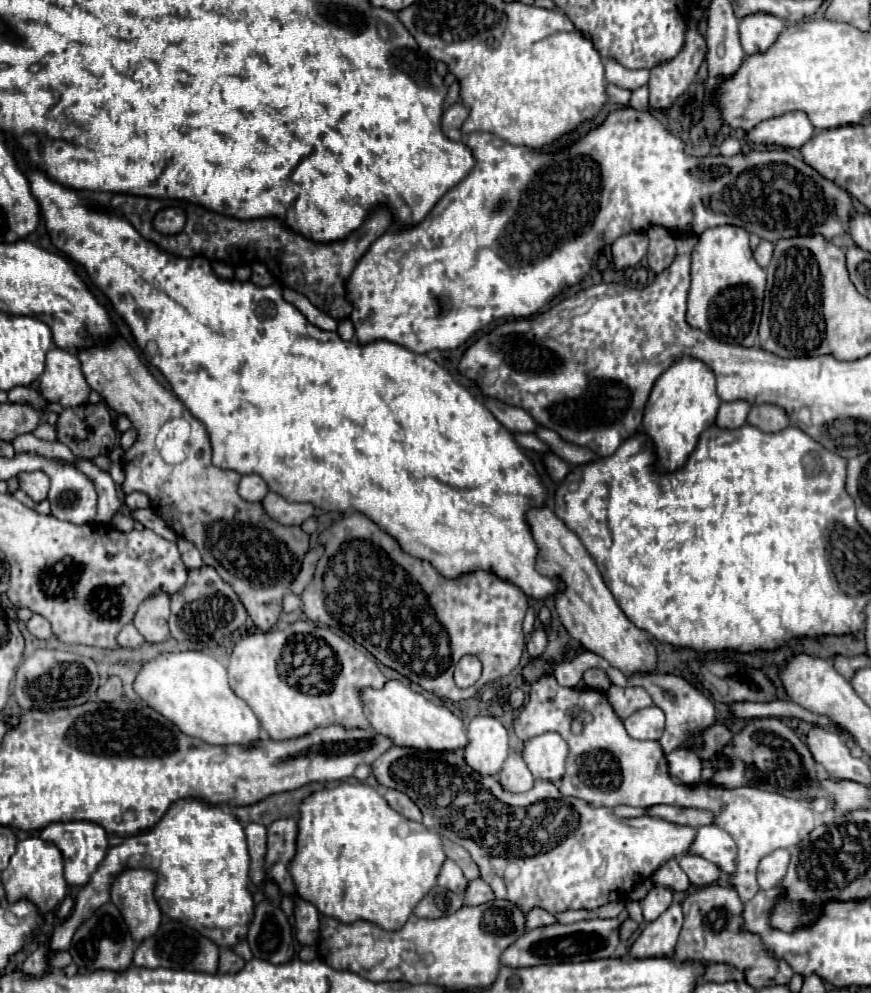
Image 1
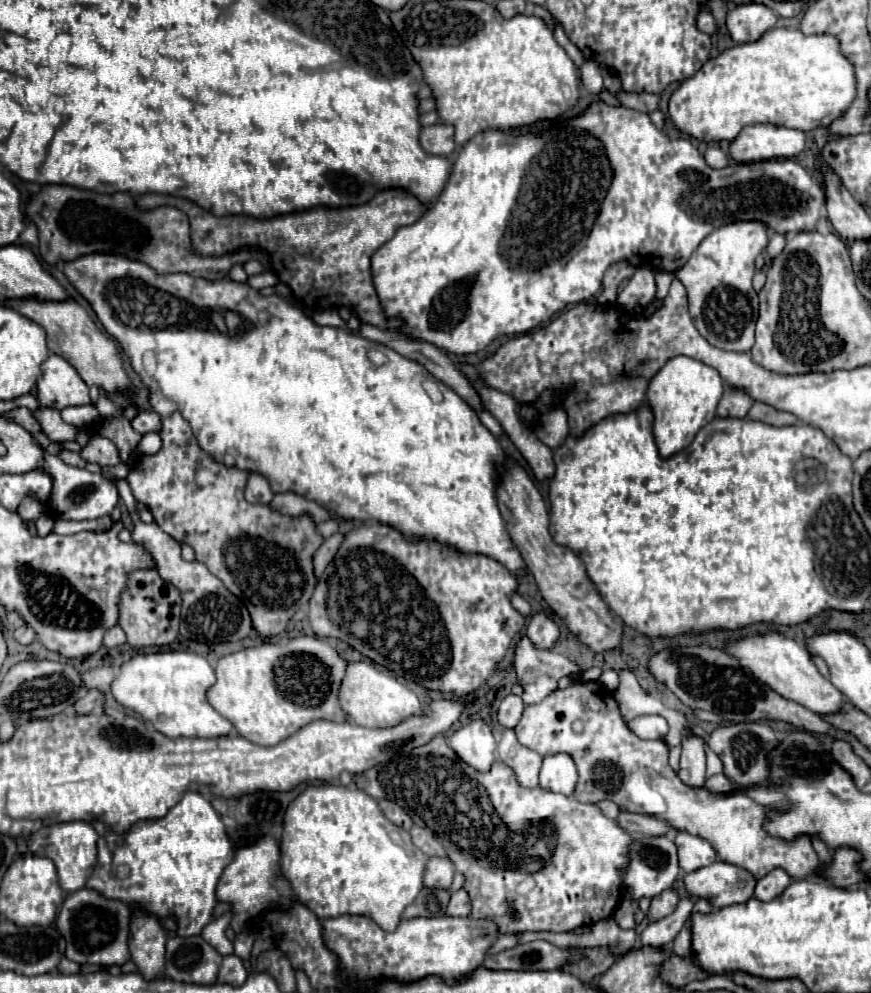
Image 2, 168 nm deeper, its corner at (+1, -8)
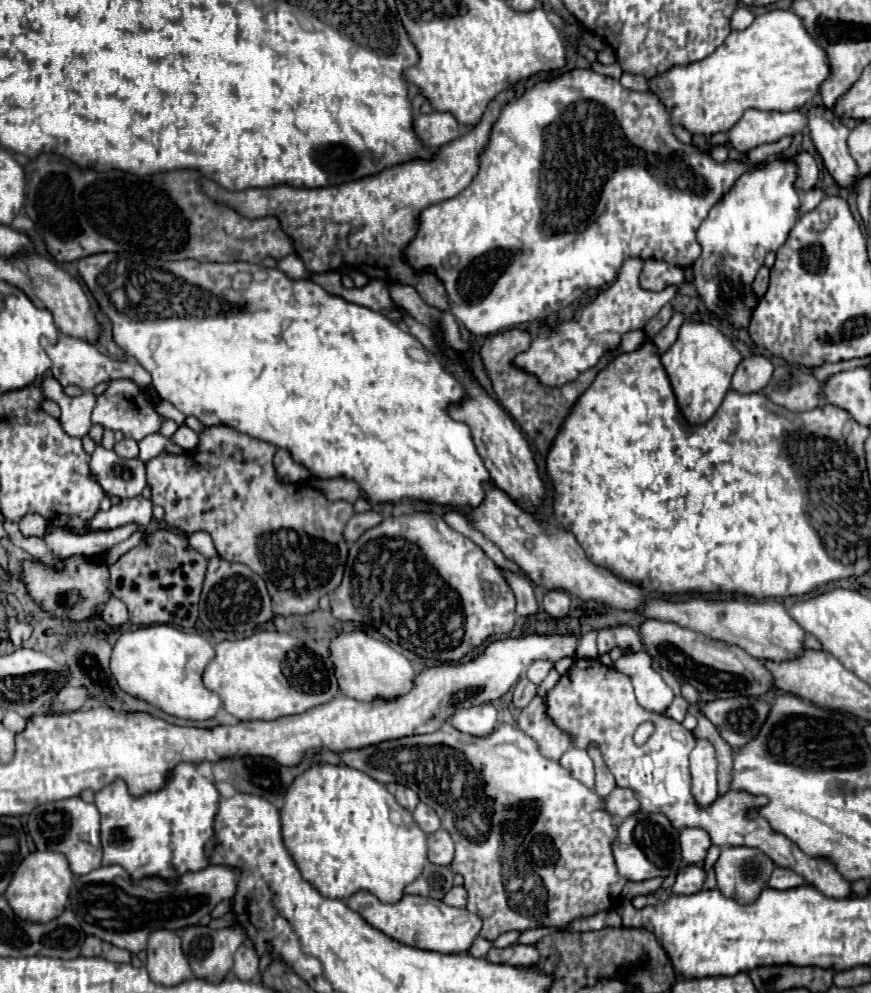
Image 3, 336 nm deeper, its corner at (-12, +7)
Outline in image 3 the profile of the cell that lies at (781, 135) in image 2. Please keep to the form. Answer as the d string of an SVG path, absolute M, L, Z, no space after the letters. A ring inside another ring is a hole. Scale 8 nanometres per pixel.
M748 109L740 117L740 121L728 131L728 141L736 151L746 153L748 149L780 141L784 135L796 135L804 129L804 117L798 111L782 113Z

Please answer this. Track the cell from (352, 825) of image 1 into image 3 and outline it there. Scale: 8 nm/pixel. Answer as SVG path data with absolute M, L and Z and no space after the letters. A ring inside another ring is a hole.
M312 765L298 775L284 795L280 821L284 845L296 867L324 897L348 899L352 893L364 889L384 903L398 901L404 895L404 887L420 877L426 863L426 835L418 829L412 815L396 803L394 795L382 783L346 765Z

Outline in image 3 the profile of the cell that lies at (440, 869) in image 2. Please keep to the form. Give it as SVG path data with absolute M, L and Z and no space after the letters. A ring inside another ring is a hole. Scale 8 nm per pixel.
M438 829L428 835L428 861L434 865L450 865L454 857L454 845L446 829Z

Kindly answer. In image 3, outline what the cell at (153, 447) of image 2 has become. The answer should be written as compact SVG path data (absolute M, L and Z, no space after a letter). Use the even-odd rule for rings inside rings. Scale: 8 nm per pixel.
M180 427L172 437L184 451L194 451L198 447L198 435L190 427Z

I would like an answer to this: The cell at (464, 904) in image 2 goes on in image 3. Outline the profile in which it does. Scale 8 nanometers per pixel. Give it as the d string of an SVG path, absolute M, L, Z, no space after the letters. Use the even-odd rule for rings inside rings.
M452 887L444 899L442 899L446 905L452 905L452 907L464 907L466 905L466 889L464 887Z

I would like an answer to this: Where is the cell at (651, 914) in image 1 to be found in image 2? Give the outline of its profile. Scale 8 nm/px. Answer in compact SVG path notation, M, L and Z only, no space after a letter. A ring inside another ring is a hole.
M669 888L667 892L661 892L659 896L655 896L655 898L651 900L651 908L649 908L649 912L647 912L647 920L649 920L649 922L657 922L657 920L669 916L669 914L675 910L677 902L679 902L679 896L677 896L675 890Z

